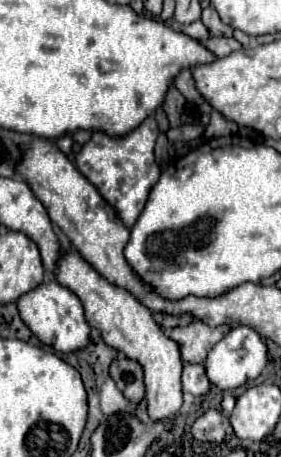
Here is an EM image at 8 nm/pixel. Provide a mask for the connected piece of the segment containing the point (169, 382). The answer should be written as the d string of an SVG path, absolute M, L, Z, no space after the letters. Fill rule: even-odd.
M72 248L62 250L54 276L62 286L68 286L82 300L90 328L96 328L108 346L142 364L150 420L176 416L182 408L182 358L178 354L178 344L162 332L162 328L154 322L150 310L128 290L110 284Z

